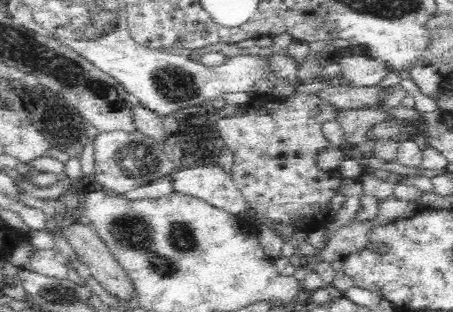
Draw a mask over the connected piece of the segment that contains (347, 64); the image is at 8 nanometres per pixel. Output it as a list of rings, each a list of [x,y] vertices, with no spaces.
[[[366,56],[338,58],[337,64],[341,67],[344,80],[352,87],[379,86],[390,72],[386,63]]]

